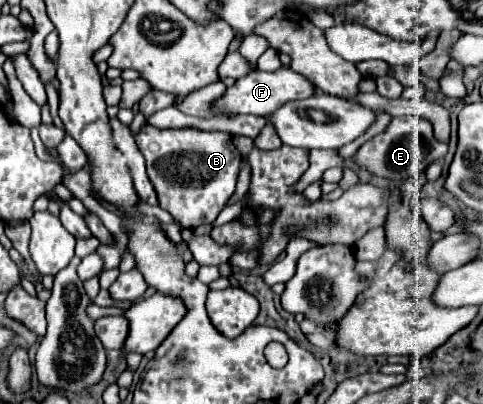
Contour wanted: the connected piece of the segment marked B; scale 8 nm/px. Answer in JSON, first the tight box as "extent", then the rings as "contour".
{"extent":[136,124,242,228],"contour":[[[144,124],[136,134],[136,144],[146,158],[148,178],[158,194],[160,208],[170,212],[178,224],[188,228],[208,224],[234,196],[242,164],[242,156],[234,144],[234,134],[196,128],[160,130]]]}

